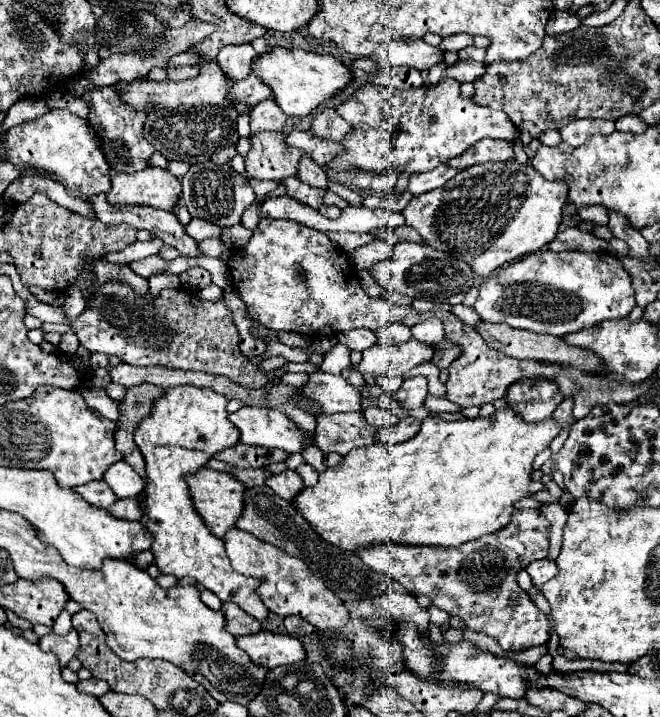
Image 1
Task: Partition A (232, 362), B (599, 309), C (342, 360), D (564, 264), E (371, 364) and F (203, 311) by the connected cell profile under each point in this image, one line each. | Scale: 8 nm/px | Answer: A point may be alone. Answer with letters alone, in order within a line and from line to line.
A F
B D
C
E

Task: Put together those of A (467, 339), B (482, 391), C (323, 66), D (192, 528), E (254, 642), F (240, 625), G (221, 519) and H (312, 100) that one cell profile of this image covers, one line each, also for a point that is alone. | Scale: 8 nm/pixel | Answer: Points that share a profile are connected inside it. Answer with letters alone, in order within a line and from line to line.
A B
C H
D
E
F
G

